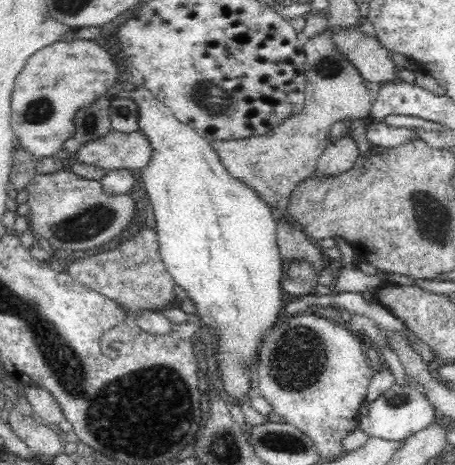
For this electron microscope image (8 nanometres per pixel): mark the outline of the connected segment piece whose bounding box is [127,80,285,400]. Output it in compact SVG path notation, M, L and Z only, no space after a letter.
M131 80L128 81L130 83L127 88L127 91L130 92L129 98L136 103L136 111L138 111L138 131L146 136L151 147L151 160L146 167L141 169L141 175L142 178L144 178L144 184L146 184L149 199L152 200L152 204L154 204L155 229L158 233L159 251L163 258L162 261L167 271L175 280L175 283L188 292L188 299L196 305L198 314L202 316L202 320L204 320L210 328L216 330L216 336L218 336L220 340L224 340L224 342L218 342L218 350L216 350L216 360L218 360L218 368L220 368L222 386L224 386L224 392L226 392L226 394L230 394L230 396L236 398L236 400L242 400L242 398L248 394L248 390L252 388L248 364L252 366L252 364L256 362L258 348L260 347L262 338L264 338L264 334L272 328L272 324L277 324L283 319L281 313L285 294L282 288L280 288L280 280L283 276L282 272L285 263L279 252L278 243L276 243L276 220L272 217L272 212L267 202L259 198L257 192L255 192L253 188L247 186L247 184L243 184L243 182L239 182L237 178L234 178L227 171L227 168L222 164L222 159L220 159L214 149L210 147L209 141L199 134L196 134L194 129L176 120L176 117L166 109L164 104L150 94L145 87L132 84Z

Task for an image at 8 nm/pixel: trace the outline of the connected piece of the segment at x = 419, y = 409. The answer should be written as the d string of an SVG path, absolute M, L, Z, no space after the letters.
M394 385L370 402L368 414L359 417L359 428L369 437L391 441L403 441L434 422L434 407L426 396L409 385Z

